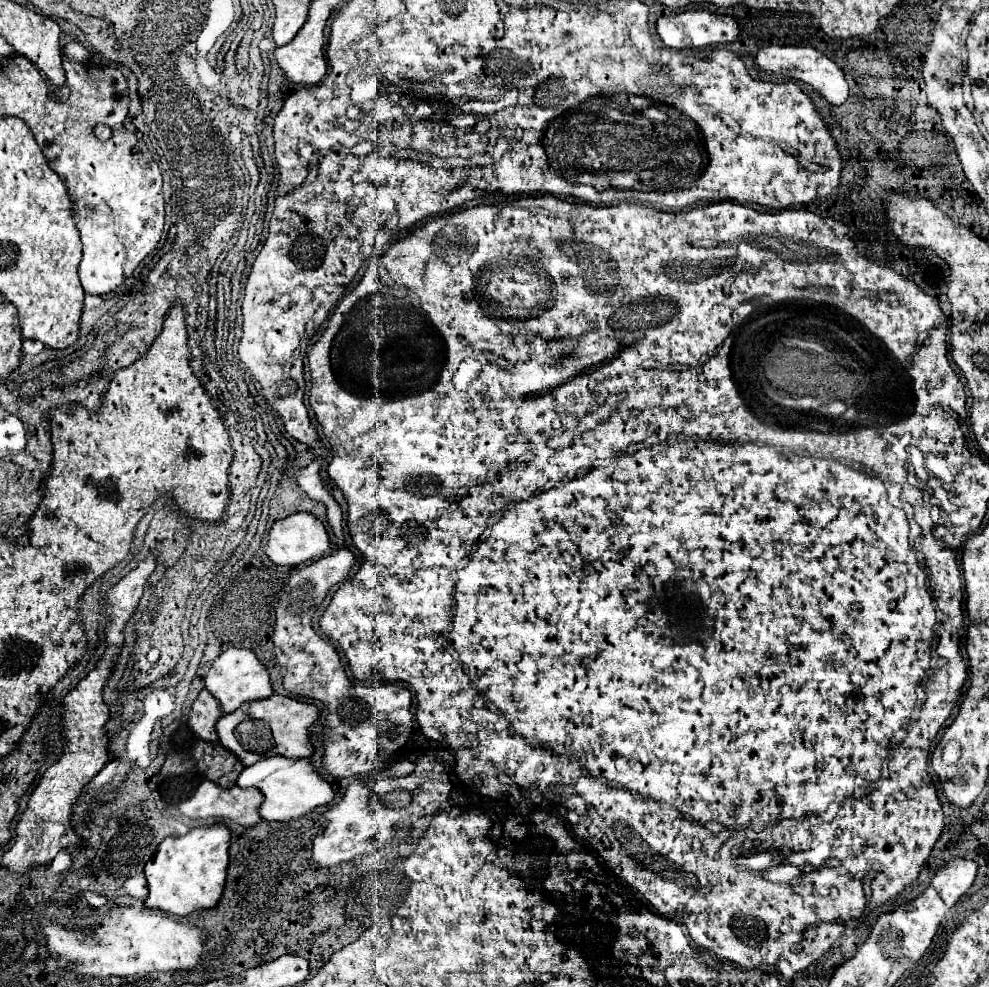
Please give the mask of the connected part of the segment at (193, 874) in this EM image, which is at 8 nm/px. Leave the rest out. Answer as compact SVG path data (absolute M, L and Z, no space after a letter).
M225 824L197 826L183 836L167 836L157 846L153 858L145 864L149 896L145 906L159 908L177 916L185 916L199 908L213 908L223 892L225 872L229 864L231 830Z

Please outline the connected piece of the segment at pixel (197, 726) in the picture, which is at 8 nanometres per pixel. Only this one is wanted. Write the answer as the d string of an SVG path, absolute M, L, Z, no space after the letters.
M203 688L197 700L193 702L193 708L189 714L189 726L199 738L207 742L217 742L215 724L221 716L223 716L223 710L219 706L219 700L215 700L215 696L211 696L211 692Z

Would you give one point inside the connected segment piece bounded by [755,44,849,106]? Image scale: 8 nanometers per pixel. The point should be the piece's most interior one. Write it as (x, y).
(804, 63)

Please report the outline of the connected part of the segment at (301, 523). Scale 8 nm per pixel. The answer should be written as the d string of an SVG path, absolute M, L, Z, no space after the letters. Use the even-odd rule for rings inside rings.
M297 512L297 514L283 518L283 520L277 520L273 524L273 528L269 530L269 542L267 542L265 552L271 558L271 562L275 562L275 564L299 566L299 564L319 560L321 556L329 554L329 546L331 546L329 534L323 526L323 522L309 512Z

